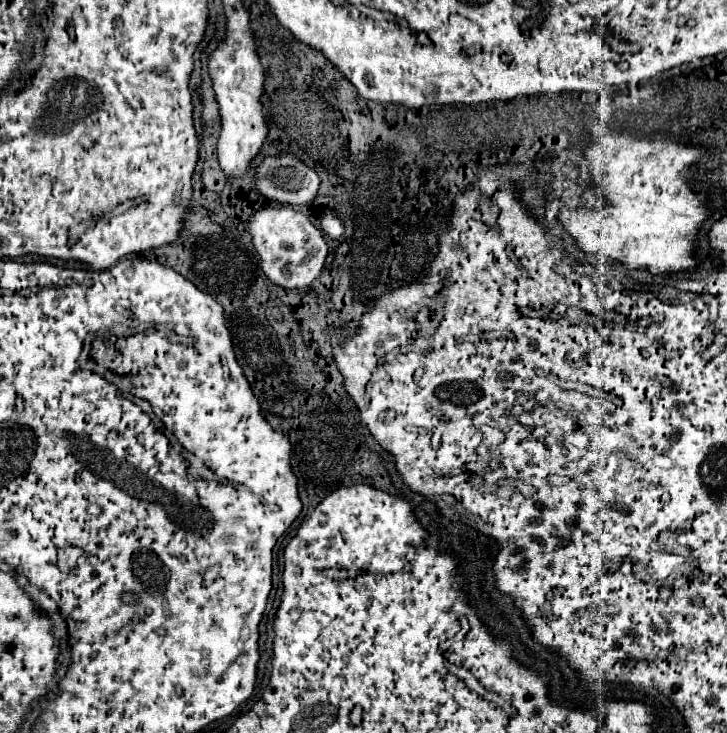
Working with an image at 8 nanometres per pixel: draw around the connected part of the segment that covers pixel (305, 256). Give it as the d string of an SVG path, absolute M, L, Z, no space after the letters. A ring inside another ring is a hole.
M265 207L251 215L249 219L249 233L251 243L261 259L261 269L279 287L285 289L297 289L311 285L321 269L323 261L327 257L327 243L323 239L323 233L299 211L293 207Z

